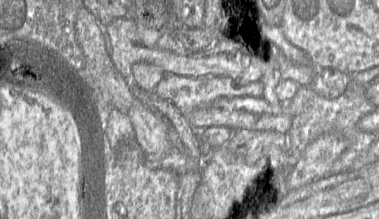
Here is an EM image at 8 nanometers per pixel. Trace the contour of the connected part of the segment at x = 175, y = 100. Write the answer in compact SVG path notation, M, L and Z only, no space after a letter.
M165 74L155 88L155 93L172 102L182 113L190 113L220 97L262 97L261 81L237 84L229 77L189 77Z

